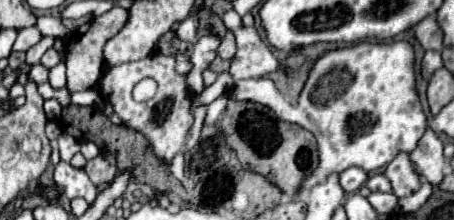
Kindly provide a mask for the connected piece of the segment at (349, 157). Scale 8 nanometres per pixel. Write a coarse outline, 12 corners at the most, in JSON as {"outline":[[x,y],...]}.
{"outline":[[414,47],[326,53],[290,123],[318,141],[302,191],[378,171],[426,131]]}

